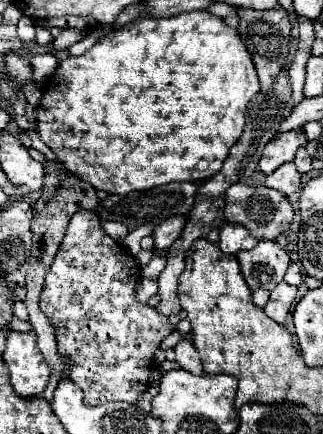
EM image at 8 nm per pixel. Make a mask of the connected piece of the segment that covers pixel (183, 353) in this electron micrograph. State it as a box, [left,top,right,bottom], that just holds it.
[176,339,202,375]

